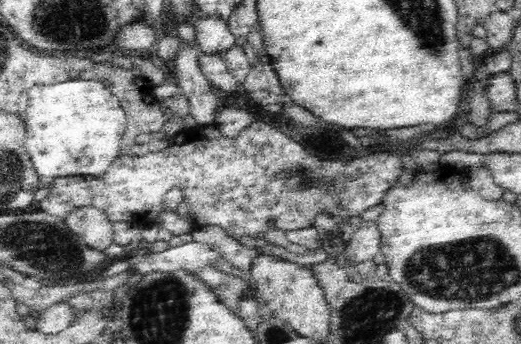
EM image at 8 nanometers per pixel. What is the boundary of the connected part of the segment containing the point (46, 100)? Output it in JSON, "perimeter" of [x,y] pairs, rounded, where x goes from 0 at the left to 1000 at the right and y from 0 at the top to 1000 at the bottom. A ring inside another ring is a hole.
{"perimeter":[[[184,233],[61,244],[52,262],[42,343],[50,430],[86,526],[138,509],[200,512],[215,471],[234,448],[246,366],[232,297]]]}

